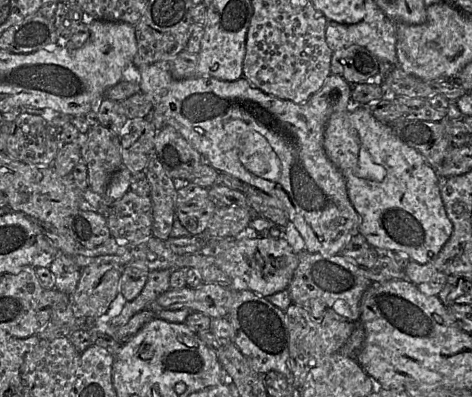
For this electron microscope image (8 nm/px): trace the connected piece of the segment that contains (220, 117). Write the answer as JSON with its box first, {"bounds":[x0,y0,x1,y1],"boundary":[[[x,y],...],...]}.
{"bounds":[138,62,359,256],"boundary":[[[157,62],[147,66],[141,66],[138,70],[140,73],[140,92],[152,101],[154,111],[160,112],[164,125],[171,126],[177,130],[189,142],[189,144],[200,153],[203,159],[205,159],[205,162],[216,169],[219,173],[231,175],[246,185],[255,187],[264,193],[277,198],[284,206],[290,223],[294,225],[302,237],[304,241],[304,251],[321,254],[323,256],[339,255],[349,238],[353,234],[358,233],[359,215],[349,200],[346,182],[340,171],[327,157],[323,146],[324,130],[330,116],[336,112],[348,110],[349,107],[353,105],[351,101],[353,85],[349,84],[341,75],[330,74],[323,86],[305,102],[294,103],[290,100],[280,99],[264,93],[259,88],[254,87],[245,77],[241,77],[235,81],[223,81],[213,77],[202,76],[177,80],[171,75],[169,62]]]}

